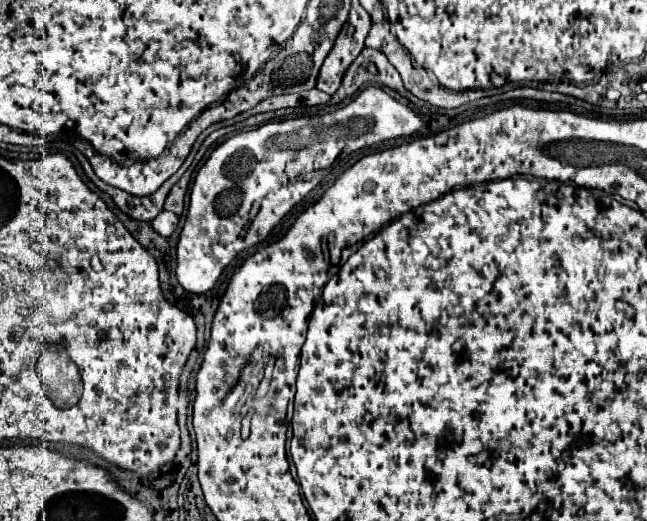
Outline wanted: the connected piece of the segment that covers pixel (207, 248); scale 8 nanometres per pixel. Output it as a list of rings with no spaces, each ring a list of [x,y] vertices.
[[[365,87],[351,103],[339,107],[329,115],[319,117],[295,117],[287,121],[271,121],[263,123],[257,129],[241,131],[219,147],[213,149],[205,165],[199,169],[193,189],[187,219],[177,243],[177,281],[189,293],[207,293],[217,283],[223,269],[237,257],[239,251],[261,243],[271,229],[319,183],[315,177],[305,177],[317,169],[327,169],[335,159],[347,157],[353,151],[363,147],[371,147],[375,143],[409,137],[423,127],[423,121],[417,113],[413,113],[407,105],[399,103],[391,95],[387,95],[381,87]]]

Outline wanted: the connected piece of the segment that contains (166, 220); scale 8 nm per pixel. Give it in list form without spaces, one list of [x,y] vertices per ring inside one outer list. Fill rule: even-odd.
[[[161,211],[161,213],[151,221],[153,229],[155,229],[159,235],[163,235],[163,237],[169,237],[169,235],[177,229],[177,223],[179,223],[179,217],[177,217],[175,213],[171,213],[171,211]]]

